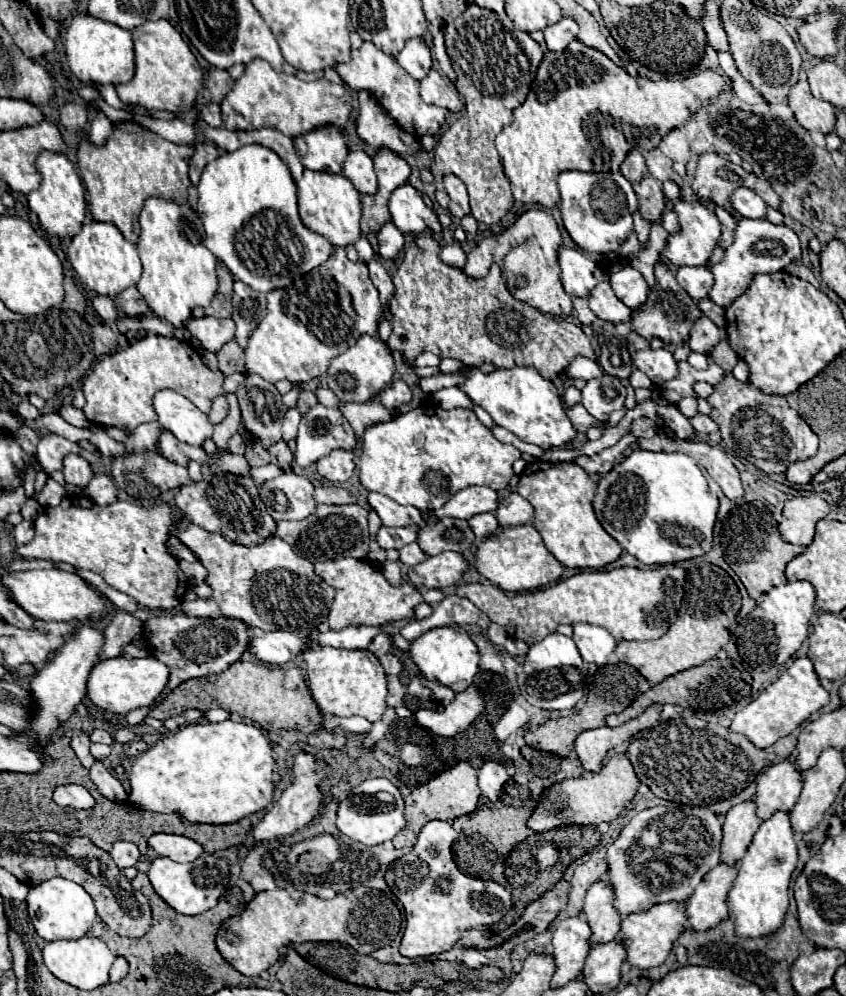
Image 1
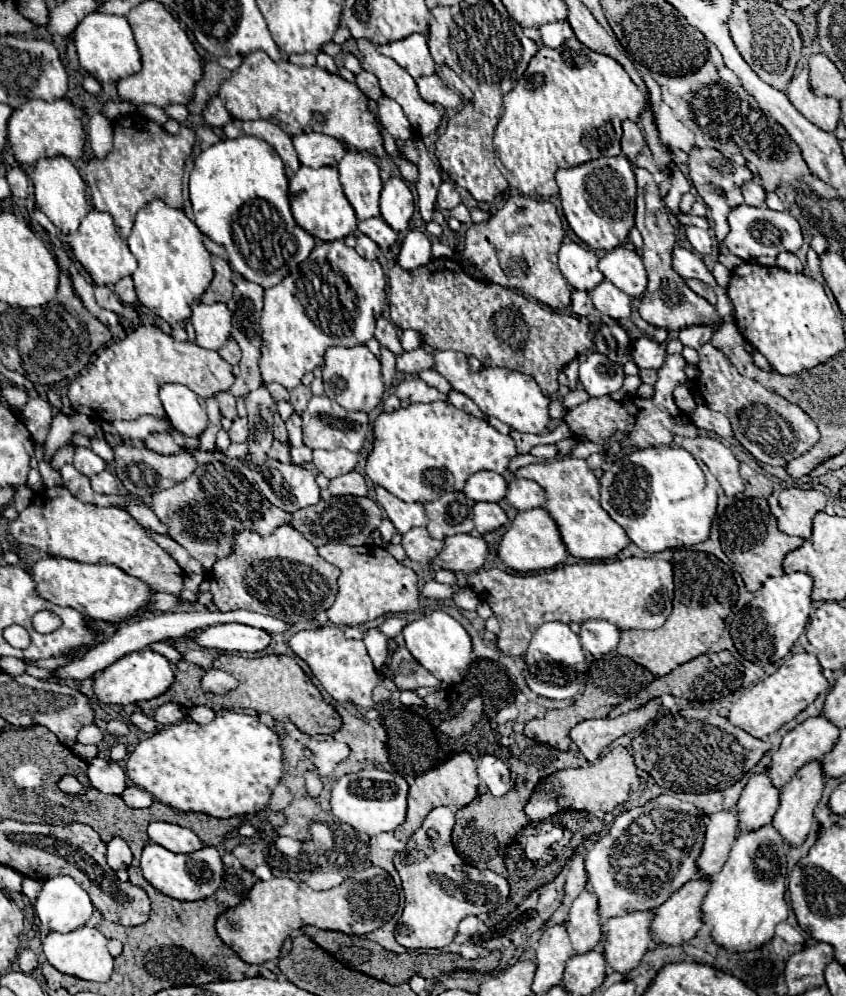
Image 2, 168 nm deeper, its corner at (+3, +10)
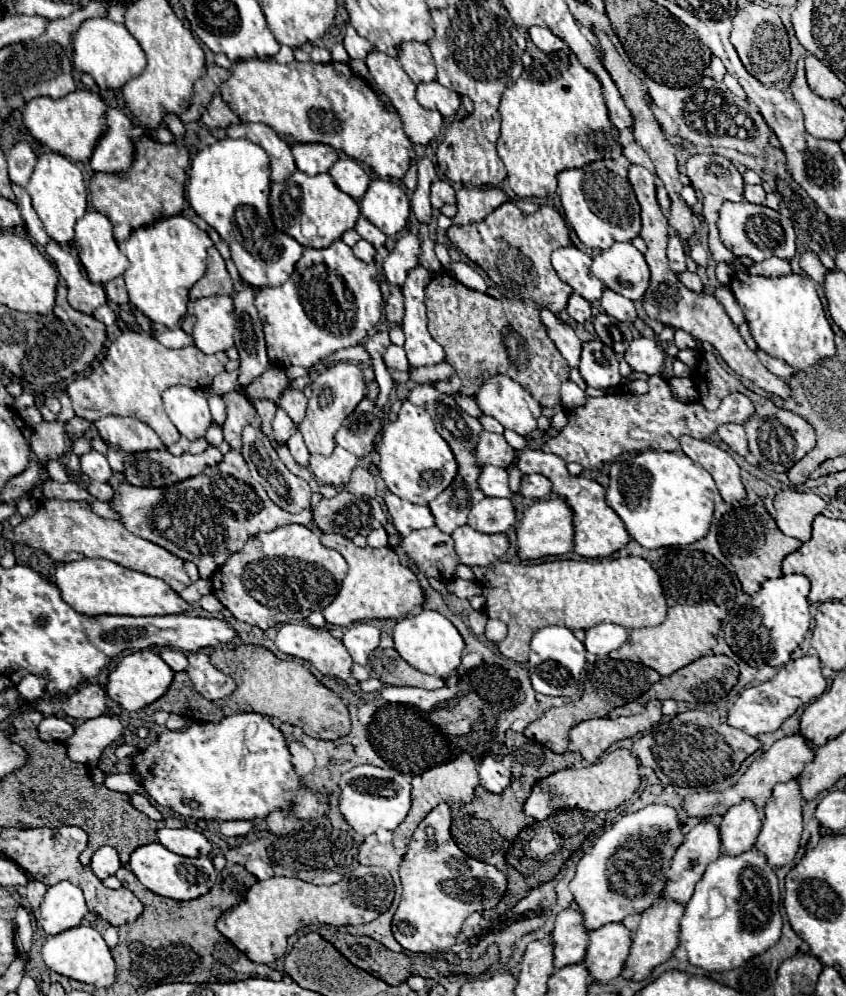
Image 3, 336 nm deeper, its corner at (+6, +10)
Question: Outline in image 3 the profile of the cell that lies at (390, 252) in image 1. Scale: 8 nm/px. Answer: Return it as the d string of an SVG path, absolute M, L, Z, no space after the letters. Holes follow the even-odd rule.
M359 216L355 230L357 230L357 234L359 234L363 240L371 242L375 248L381 248L381 246L385 244L385 240L387 240L387 236L385 236L377 226L373 226L367 218L363 218L363 216Z

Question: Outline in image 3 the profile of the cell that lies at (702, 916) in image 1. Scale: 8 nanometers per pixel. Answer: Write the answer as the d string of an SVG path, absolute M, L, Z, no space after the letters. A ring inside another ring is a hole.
M661 898L659 904L653 904L641 914L641 924L633 936L631 954L627 958L627 964L633 968L633 980L647 978L655 966L667 962L673 956L675 948L679 946L679 922L683 910L685 910L683 904L671 902L671 898Z

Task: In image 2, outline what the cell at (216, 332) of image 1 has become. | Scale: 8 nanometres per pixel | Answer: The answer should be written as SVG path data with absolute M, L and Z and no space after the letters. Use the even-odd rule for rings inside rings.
M224 302L216 304L194 304L192 326L196 330L194 342L206 350L220 350L230 338L232 318Z

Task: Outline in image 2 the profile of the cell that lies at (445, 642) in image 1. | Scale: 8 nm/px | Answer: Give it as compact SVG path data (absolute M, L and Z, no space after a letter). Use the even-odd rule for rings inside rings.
M434 610L430 614L424 614L422 618L408 622L402 630L402 636L406 640L406 648L410 650L410 654L428 672L432 672L440 682L444 682L448 686L462 682L462 678L466 676L468 666L470 666L472 644L470 644L468 632L450 614L446 614L442 610Z

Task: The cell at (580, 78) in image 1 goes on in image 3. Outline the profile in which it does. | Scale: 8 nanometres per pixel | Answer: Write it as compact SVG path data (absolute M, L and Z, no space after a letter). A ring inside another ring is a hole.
M571 52L567 56L557 58L557 68L553 64L553 68L547 70L541 62L533 62L529 68L525 68L519 80L513 84L513 88L509 86L503 92L499 114L501 114L501 136L497 140L497 154L505 164L509 186L519 198L531 198L531 196L541 198L547 194L555 194L557 174L561 170L581 168L589 162L603 160L605 154L615 150L611 146L617 146L617 134L615 134L617 128L609 124L607 104L599 80Z

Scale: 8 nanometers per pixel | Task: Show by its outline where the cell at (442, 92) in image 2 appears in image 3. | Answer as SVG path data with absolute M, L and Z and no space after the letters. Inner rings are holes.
M423 82L423 84L419 84L417 86L417 100L419 100L419 104L423 108L439 110L445 118L453 116L461 106L459 94L453 92L453 90L447 90L439 82Z

